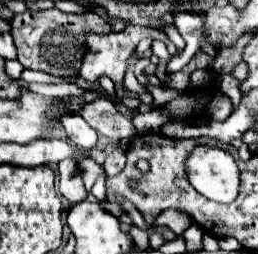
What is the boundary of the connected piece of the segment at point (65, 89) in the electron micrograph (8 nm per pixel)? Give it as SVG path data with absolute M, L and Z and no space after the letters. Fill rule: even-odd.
M31 83L27 87L29 91L35 91L45 97L65 97L65 95L81 95L85 89L75 85L75 83L61 83L61 85L41 85L41 83Z

